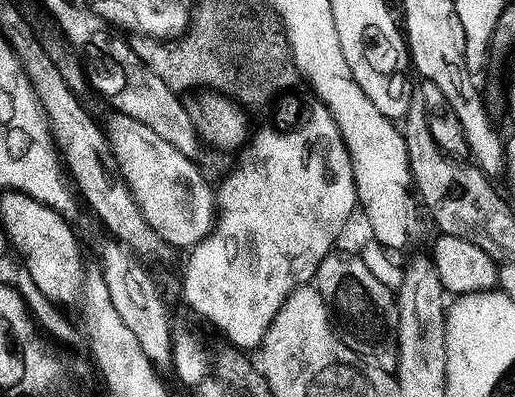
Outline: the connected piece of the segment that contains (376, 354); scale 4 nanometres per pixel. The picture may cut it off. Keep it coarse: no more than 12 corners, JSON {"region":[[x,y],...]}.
{"region":[[332,250],[313,286],[354,352],[399,367],[396,293]]}

